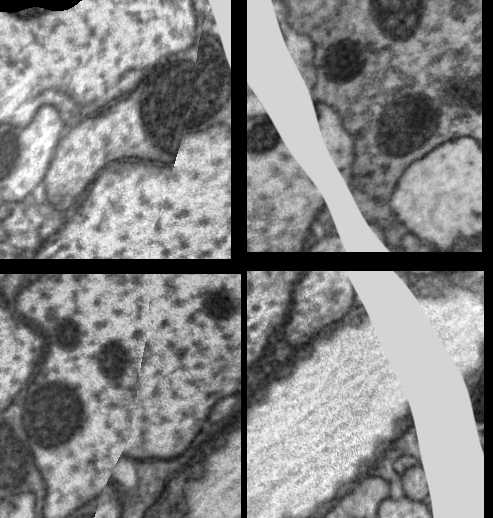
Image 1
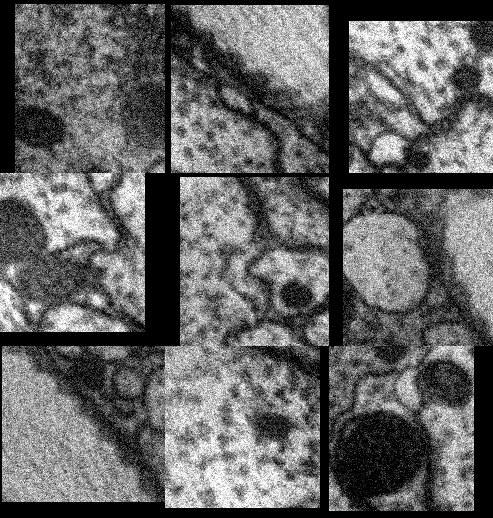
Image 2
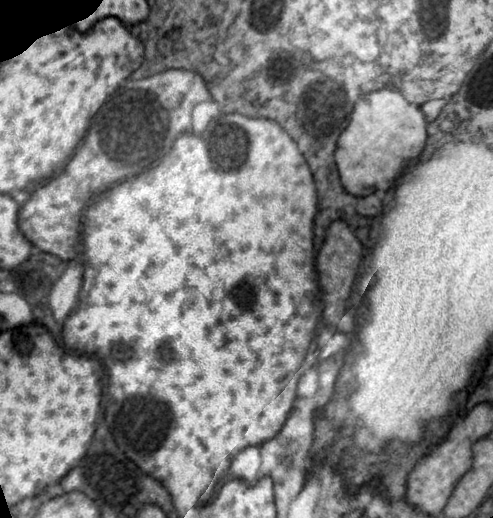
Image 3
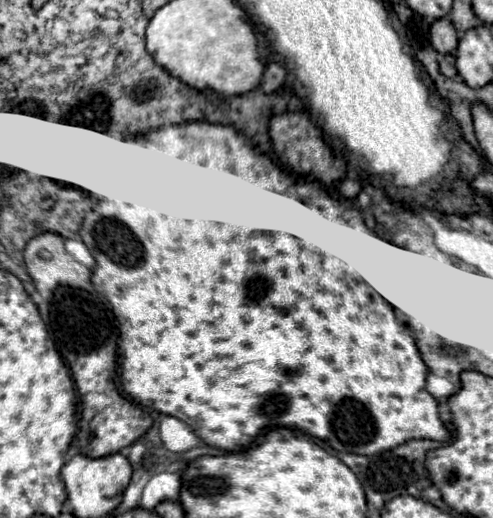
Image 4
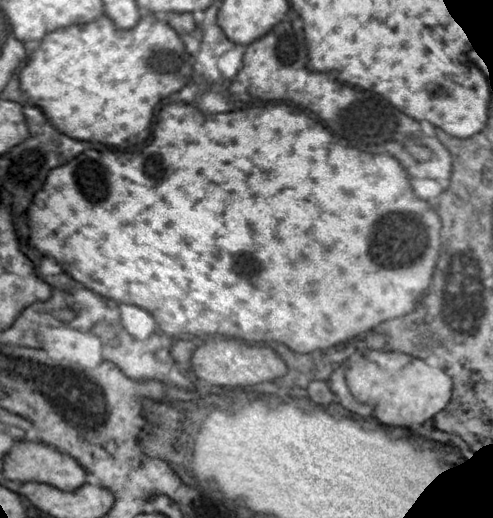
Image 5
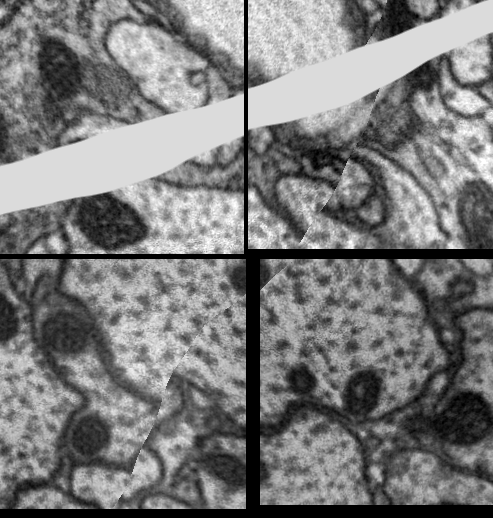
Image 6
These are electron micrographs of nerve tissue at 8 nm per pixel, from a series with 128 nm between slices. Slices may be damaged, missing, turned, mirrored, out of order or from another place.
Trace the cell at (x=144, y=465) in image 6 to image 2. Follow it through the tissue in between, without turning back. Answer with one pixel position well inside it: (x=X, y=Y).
(x=302, y=281)

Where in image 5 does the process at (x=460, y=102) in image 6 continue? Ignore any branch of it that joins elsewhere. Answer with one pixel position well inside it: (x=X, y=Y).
(x=162, y=504)

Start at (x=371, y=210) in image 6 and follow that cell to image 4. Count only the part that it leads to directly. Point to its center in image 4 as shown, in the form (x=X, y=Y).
(x=349, y=188)

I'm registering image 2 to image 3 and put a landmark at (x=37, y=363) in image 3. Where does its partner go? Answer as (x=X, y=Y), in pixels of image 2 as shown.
(x=441, y=151)

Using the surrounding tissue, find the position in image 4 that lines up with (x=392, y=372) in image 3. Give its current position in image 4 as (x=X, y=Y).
(x=407, y=161)

